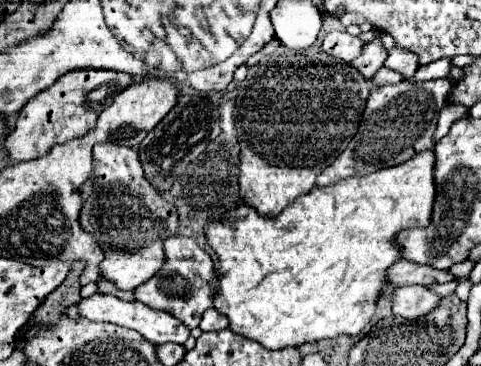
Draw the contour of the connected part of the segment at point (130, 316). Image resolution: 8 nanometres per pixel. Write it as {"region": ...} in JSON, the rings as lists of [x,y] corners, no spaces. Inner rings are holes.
{"region":[[[95,293],[87,299],[81,299],[79,303],[79,315],[91,319],[91,321],[107,321],[107,323],[115,323],[121,327],[129,327],[139,331],[145,339],[161,345],[161,343],[185,343],[189,339],[189,329],[183,325],[183,321],[179,321],[175,315],[169,315],[165,311],[147,307],[145,303],[139,301],[123,301],[115,295],[101,295]]]}

